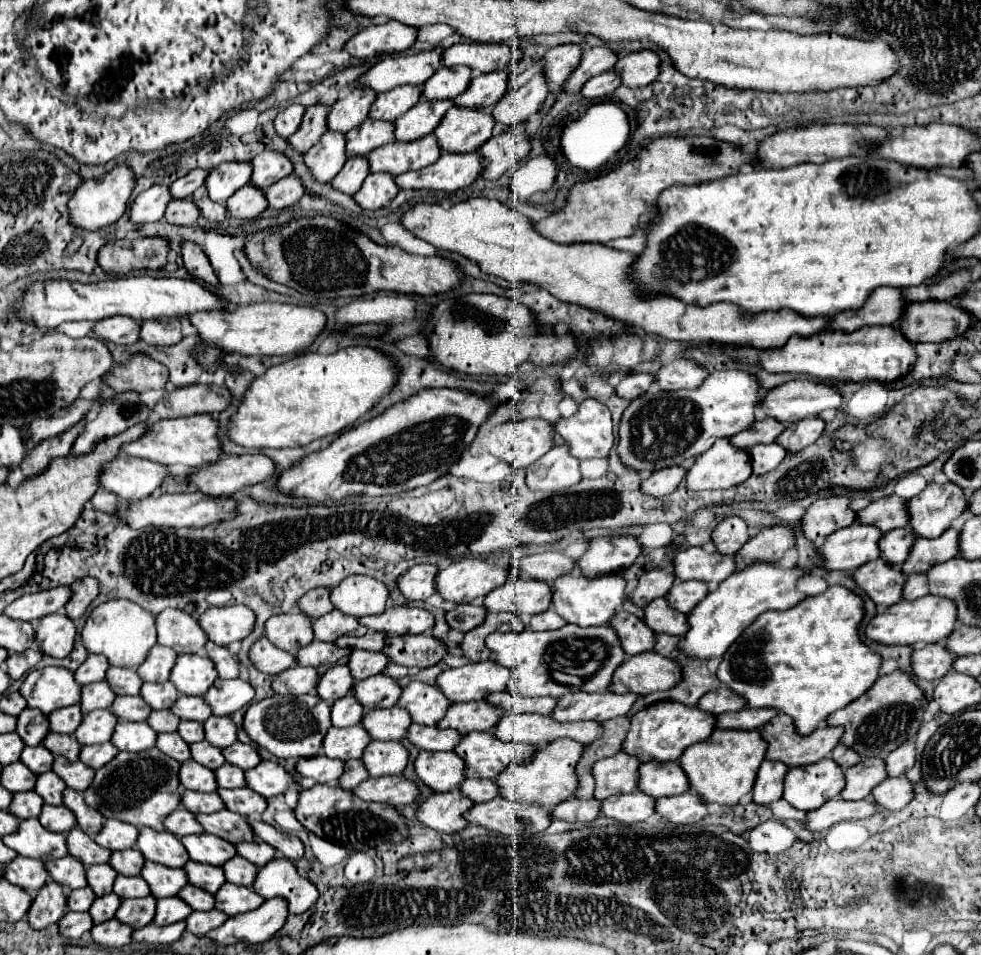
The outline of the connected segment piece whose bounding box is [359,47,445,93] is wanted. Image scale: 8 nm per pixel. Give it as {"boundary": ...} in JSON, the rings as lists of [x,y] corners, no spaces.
{"boundary":[[[441,47],[431,51],[421,51],[415,55],[391,55],[373,65],[365,75],[361,75],[359,85],[371,87],[377,93],[391,91],[399,85],[423,85],[439,67],[443,57]]]}

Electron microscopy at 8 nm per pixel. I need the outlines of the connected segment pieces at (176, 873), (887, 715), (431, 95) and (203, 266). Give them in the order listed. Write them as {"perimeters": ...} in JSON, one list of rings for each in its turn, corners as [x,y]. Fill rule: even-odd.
{"perimeters":[[[[145,861],[141,877],[149,883],[151,895],[157,899],[177,895],[185,887],[185,883],[189,883],[183,867],[181,869],[169,869],[169,867],[151,863],[151,861]]],[[[895,671],[881,675],[869,693],[851,701],[845,709],[831,713],[827,723],[845,727],[843,743],[855,749],[861,757],[887,757],[893,749],[917,735],[925,717],[925,705],[927,699],[915,679],[909,673]]],[[[441,67],[425,85],[423,85],[423,95],[429,101],[437,99],[455,99],[469,87],[471,81],[471,69],[469,67]]],[[[185,243],[183,245],[183,263],[185,263],[185,269],[187,273],[197,279],[197,281],[203,281],[207,285],[213,285],[213,287],[219,287],[219,279],[209,263],[209,259],[205,257],[205,253],[201,251],[199,245],[195,243]]]]}

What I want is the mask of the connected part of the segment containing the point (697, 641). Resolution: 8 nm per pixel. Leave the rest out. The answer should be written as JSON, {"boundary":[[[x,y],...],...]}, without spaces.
{"boundary":[[[751,563],[749,567],[733,573],[727,577],[715,591],[711,591],[691,613],[689,613],[689,625],[691,629],[681,639],[679,647],[691,657],[701,659],[713,659],[721,657],[729,645],[743,633],[745,627],[749,627],[763,611],[783,611],[789,607],[795,607],[801,599],[807,595],[797,589],[797,583],[805,575],[805,569],[801,567],[779,567],[775,563]]]}

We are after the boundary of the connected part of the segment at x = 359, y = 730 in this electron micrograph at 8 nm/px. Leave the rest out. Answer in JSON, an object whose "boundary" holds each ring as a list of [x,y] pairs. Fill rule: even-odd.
{"boundary":[[[353,725],[345,729],[331,727],[327,731],[327,737],[323,741],[323,755],[331,759],[361,759],[361,753],[365,751],[365,745],[369,745],[371,737],[365,733],[363,725]]]}

